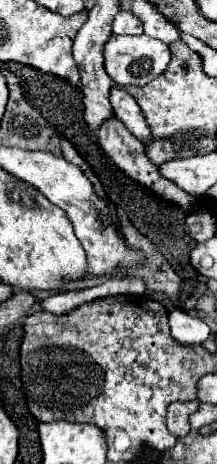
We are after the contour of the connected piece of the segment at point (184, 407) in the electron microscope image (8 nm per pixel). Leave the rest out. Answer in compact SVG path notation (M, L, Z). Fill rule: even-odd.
M199 400L173 402L167 410L167 428L171 434L185 436L189 432L189 416L199 408Z

